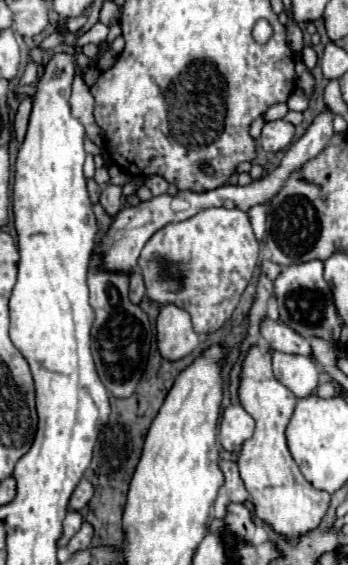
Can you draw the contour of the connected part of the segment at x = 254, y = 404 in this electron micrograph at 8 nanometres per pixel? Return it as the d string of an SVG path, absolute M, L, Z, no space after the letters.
M252 345L242 361L242 375L238 385L238 399L244 411L256 421L254 435L242 445L238 457L240 477L250 493L250 499L256 507L256 515L264 519L272 529L282 535L298 537L322 521L330 495L308 485L300 467L294 463L288 447L284 429L290 421L290 415L296 405L296 395L284 387L272 375L272 349L262 351L258 345Z

